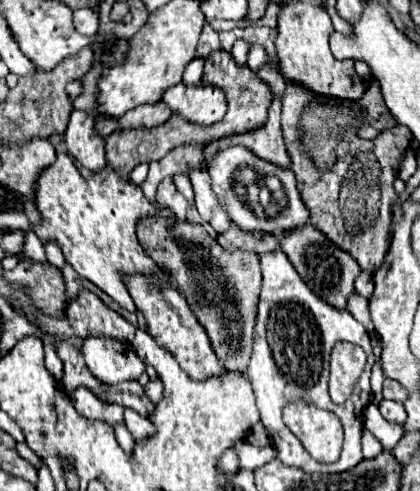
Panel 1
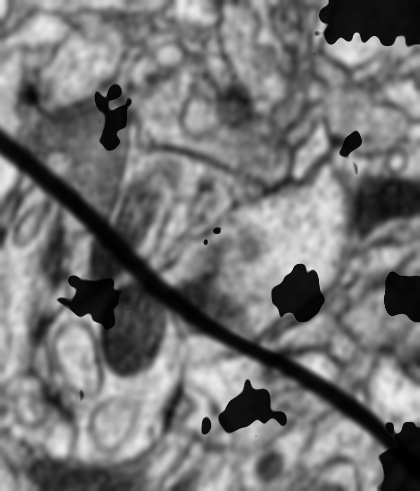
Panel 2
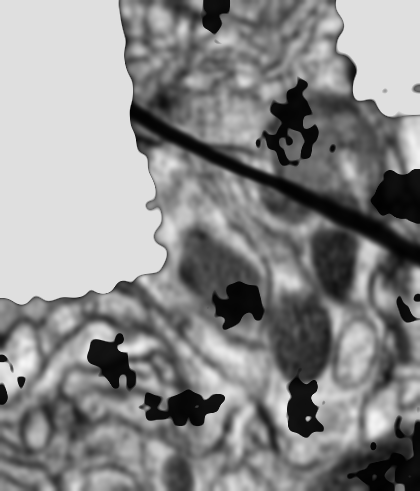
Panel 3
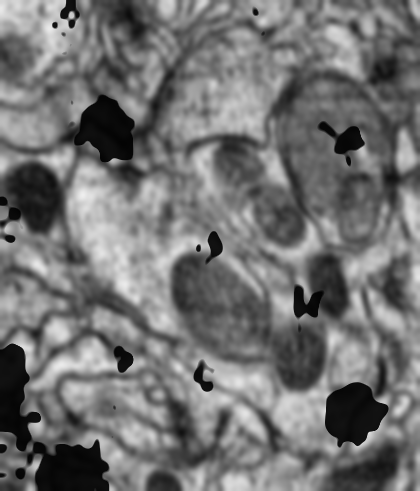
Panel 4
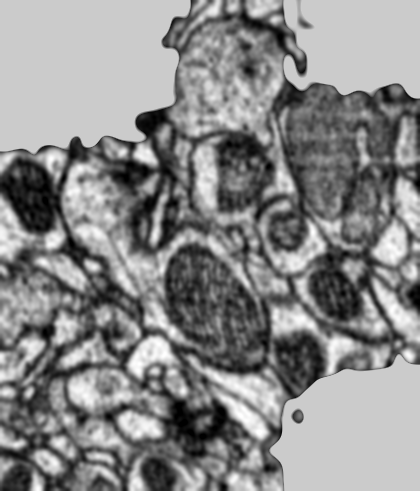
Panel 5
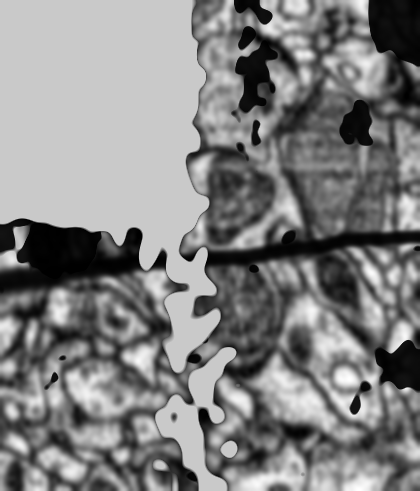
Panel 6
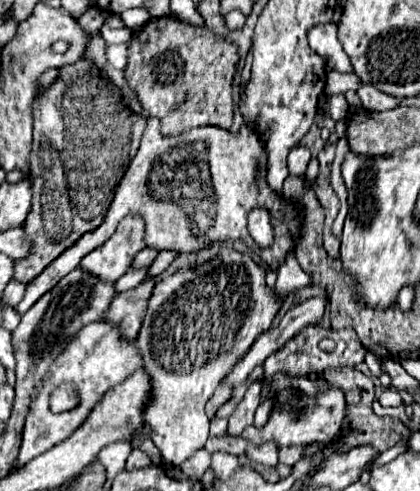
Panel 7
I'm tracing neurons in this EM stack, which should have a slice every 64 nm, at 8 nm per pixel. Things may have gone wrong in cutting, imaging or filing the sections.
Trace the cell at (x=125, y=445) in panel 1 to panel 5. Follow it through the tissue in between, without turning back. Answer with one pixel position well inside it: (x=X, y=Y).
(x=153, y=477)

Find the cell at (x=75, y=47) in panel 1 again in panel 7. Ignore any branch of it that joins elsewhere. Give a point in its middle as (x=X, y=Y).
(x=403, y=33)

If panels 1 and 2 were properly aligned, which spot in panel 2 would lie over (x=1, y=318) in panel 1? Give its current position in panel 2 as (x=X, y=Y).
(x=418, y=346)

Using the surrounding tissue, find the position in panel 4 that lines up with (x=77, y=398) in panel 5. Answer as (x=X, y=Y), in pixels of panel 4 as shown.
(x=74, y=407)

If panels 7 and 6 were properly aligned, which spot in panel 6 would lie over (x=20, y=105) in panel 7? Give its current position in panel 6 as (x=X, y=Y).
(x=399, y=126)

